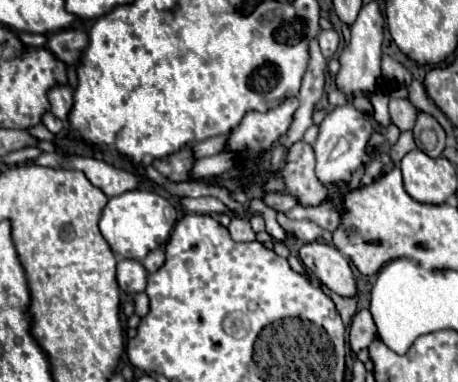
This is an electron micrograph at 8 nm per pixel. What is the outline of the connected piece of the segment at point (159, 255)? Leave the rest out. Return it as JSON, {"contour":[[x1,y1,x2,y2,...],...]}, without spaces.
{"contour":[[156,249,156,251,148,253,146,259,142,261,142,265,144,265,144,269,146,269,148,273,158,271,158,269,164,265,164,249]]}

